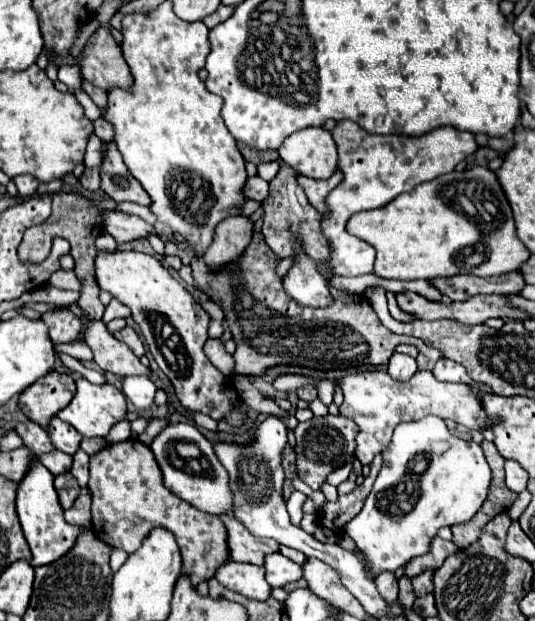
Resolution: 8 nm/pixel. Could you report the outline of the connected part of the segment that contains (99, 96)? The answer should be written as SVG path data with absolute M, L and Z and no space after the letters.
M82 78L82 82L84 82L84 92L88 92L88 94L90 94L90 98L96 102L96 106L104 108L104 106L106 106L106 90L102 90L102 88L94 86L94 84L92 84L92 82L88 82L86 78Z

